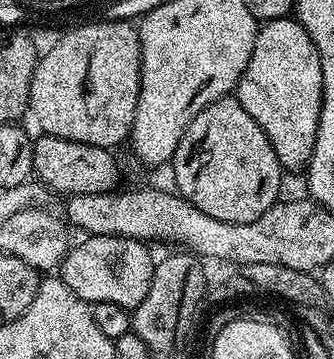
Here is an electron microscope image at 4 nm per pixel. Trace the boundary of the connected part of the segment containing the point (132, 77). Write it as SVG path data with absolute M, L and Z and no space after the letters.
M92 20L92 28L74 32L48 58L37 61L28 102L31 117L34 116L41 133L92 147L115 149L131 135L140 91L140 70L141 44L135 25L110 20L110 26L104 26L100 20Z

